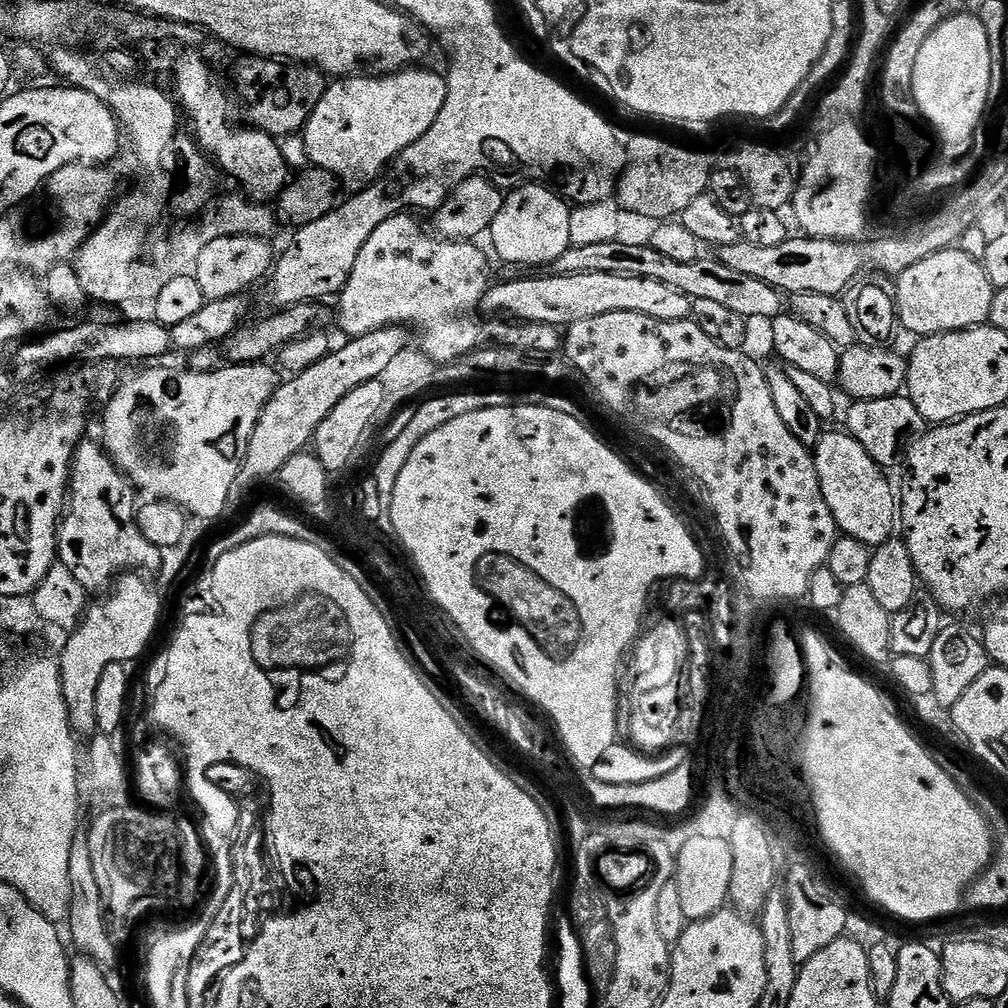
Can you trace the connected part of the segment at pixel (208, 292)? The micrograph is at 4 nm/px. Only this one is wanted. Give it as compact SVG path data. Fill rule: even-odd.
M241 234L238 236L219 236L210 241L205 248L195 253L196 269L194 275L198 286L202 286L205 301L221 300L247 293L260 279L267 277L274 267L274 252L263 236Z

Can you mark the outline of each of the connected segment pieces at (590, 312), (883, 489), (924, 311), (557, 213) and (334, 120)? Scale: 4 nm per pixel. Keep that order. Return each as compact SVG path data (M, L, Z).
M535 274L529 275L529 280L508 280L505 284L499 282L493 283L489 287L487 295L482 298L479 311L485 312L488 316L504 316L500 318L507 318L512 322L519 322L522 324L529 324L530 322L542 322L543 324L554 324L557 326L567 326L574 322L582 322L582 318L598 318L598 314L614 314L615 312L633 312L634 314L646 314L650 318L658 318L659 320L687 320L693 315L692 306L694 300L686 295L686 293L679 292L673 286L666 285L665 282L658 282L650 278L626 278L618 274L570 274L569 276L547 276L546 278L538 278Z
M828 430L817 442L814 455L822 498L826 498L830 514L834 514L837 529L843 535L858 538L858 542L873 550L893 539L895 532L892 531L898 528L898 496L892 493L889 473L862 450L862 442L849 436L847 431Z
M949 246L933 250L926 259L895 277L894 291L899 327L923 338L987 325L994 289L981 261L970 258L959 247Z
M521 184L519 188L511 189L505 195L502 210L498 210L498 214L494 218L490 229L490 237L492 236L491 251L501 256L508 264L521 264L528 270L543 268L544 265L554 262L558 258L562 258L562 254L566 254L566 250L572 247L570 242L570 214L572 208L568 201L563 200L559 194L552 191L546 184Z
M409 66L388 76L336 78L325 87L318 106L302 129L304 148L311 163L326 170L355 194L373 184L430 126L442 110L448 93L443 75L427 72L424 66Z

